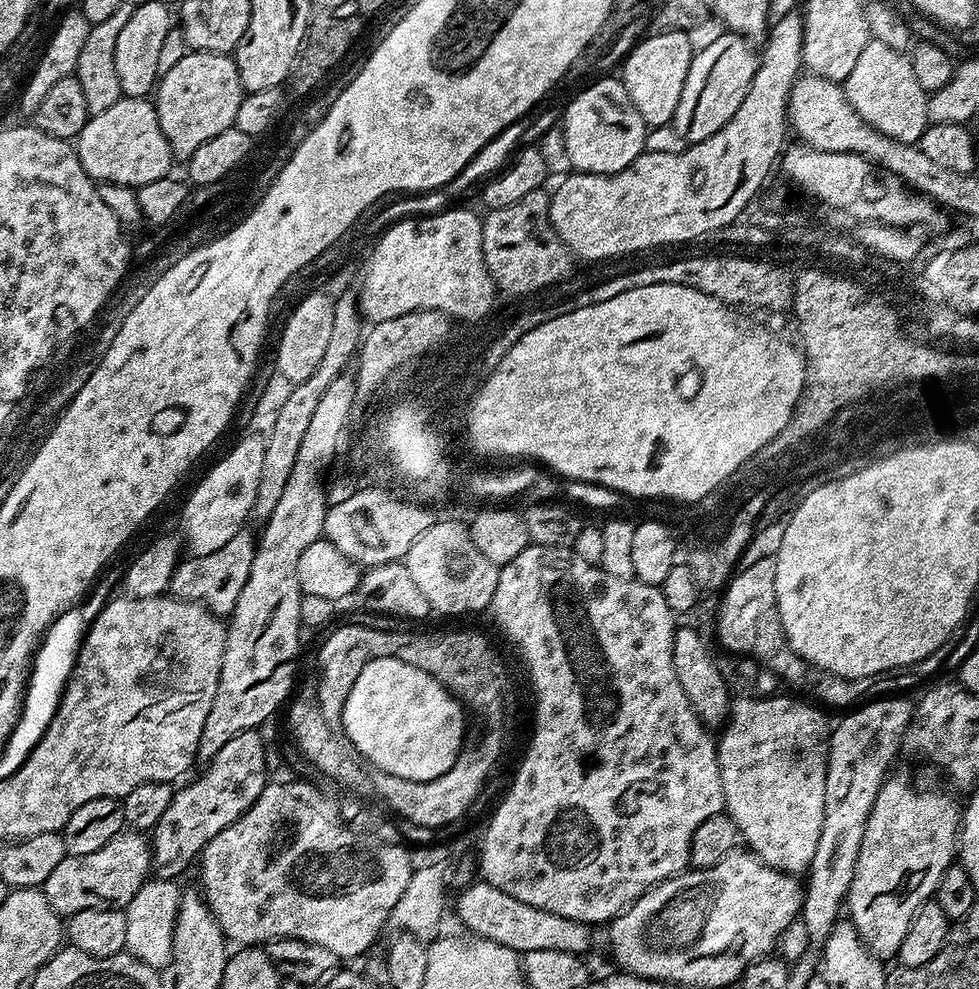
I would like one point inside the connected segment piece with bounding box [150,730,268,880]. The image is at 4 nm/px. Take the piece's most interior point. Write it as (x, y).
(236, 775)

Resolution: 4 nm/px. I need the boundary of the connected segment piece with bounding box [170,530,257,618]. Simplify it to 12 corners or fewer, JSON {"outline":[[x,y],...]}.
{"outline":[[255,535],[181,559],[171,595],[231,617],[250,578]]}

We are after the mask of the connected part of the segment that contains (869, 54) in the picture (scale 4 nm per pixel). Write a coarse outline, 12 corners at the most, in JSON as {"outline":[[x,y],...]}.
{"outline":[[869,39],[842,87],[868,125],[916,144],[929,93],[904,52]]}

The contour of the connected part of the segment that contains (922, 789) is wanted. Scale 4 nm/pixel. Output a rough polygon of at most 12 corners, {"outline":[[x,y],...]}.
{"outline":[[889,775],[846,912],[882,962],[958,856],[962,808]]}

